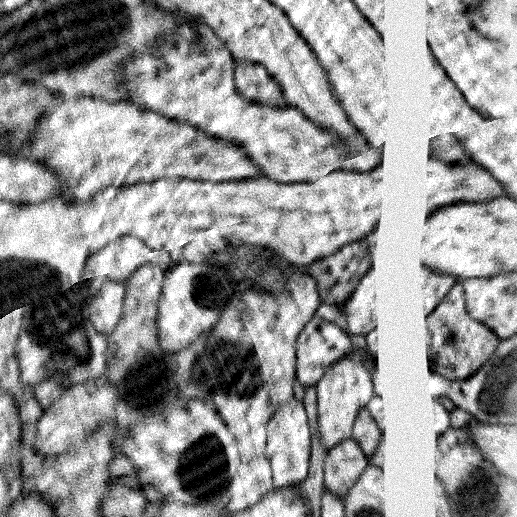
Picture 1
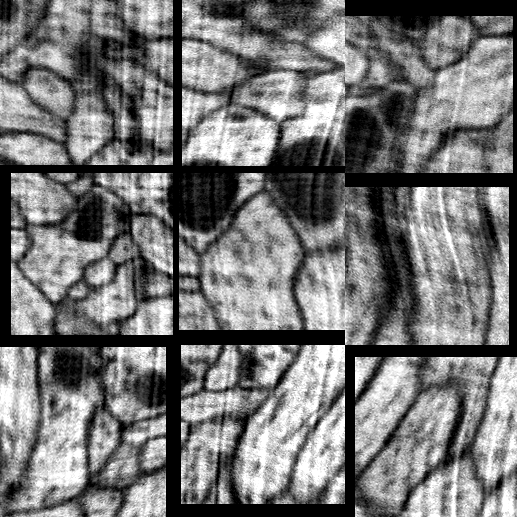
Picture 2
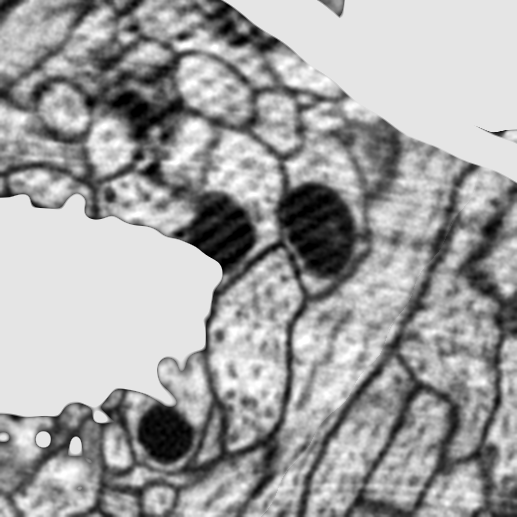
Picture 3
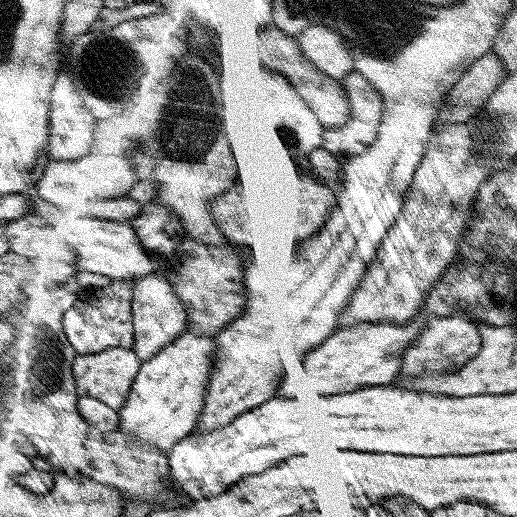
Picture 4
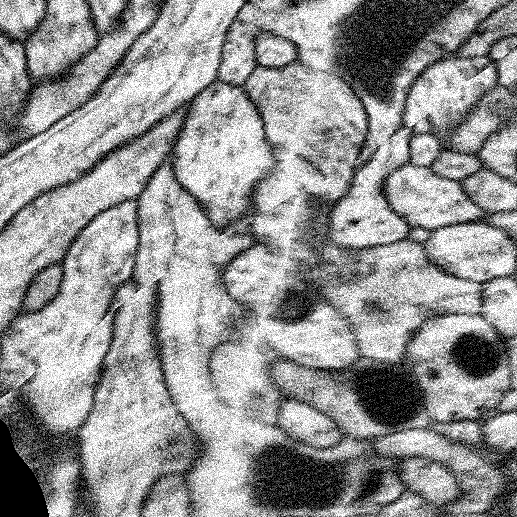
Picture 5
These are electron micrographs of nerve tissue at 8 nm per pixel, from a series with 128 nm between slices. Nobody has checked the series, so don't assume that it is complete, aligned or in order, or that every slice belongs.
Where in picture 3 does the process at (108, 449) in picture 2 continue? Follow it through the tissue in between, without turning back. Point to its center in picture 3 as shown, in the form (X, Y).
(117, 453)

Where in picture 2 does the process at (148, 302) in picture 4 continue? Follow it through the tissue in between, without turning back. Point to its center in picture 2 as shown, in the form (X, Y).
(168, 252)

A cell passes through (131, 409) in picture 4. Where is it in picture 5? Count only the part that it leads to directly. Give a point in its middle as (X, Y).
(219, 155)

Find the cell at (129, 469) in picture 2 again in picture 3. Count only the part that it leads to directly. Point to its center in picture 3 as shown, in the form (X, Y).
(125, 507)

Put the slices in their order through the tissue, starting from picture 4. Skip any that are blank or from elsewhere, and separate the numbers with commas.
4, 1, 5, 3, 2

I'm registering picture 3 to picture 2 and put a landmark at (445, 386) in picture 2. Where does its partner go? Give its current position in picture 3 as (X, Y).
(449, 369)

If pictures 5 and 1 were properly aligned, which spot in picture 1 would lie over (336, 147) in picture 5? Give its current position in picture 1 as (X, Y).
(437, 344)

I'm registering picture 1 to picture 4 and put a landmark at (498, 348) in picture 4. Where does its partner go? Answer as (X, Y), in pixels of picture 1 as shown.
(248, 47)

